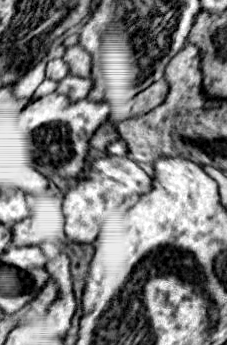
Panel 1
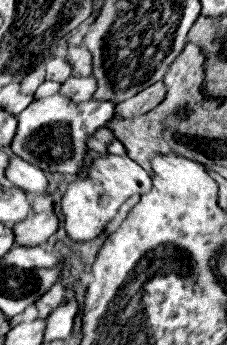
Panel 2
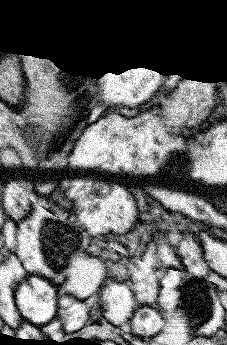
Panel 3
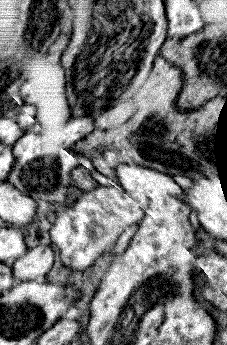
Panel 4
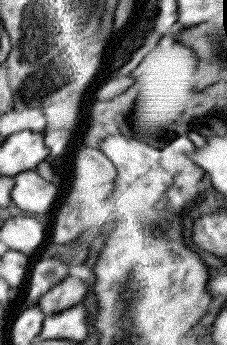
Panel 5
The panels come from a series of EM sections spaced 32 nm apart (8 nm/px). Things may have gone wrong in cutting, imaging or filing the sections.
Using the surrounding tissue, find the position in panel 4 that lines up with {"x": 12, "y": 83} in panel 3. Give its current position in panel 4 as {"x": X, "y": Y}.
{"x": 194, "y": 96}

